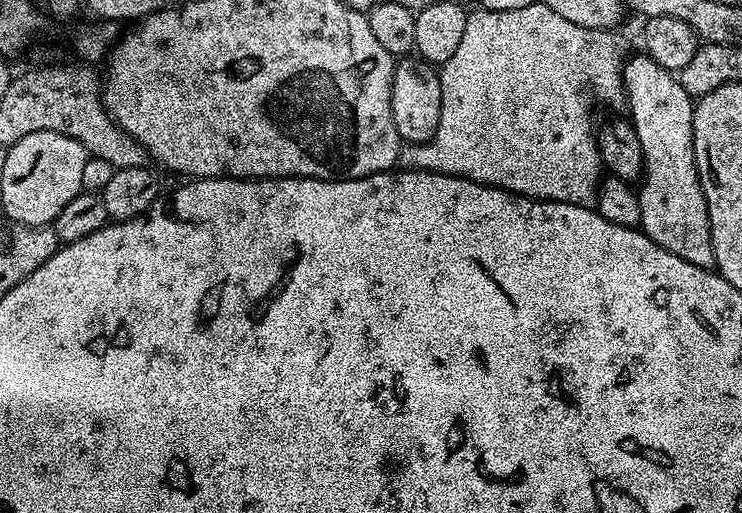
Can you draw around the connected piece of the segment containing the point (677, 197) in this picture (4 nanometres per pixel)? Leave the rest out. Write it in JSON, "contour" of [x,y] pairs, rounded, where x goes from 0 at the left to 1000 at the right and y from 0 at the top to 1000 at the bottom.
{"contour":[[[872,105],[861,107],[848,107],[841,119],[838,138],[848,218],[845,224],[849,228],[852,251],[860,261],[860,277],[865,277],[868,310],[868,341],[860,359],[860,380],[865,402],[863,444],[903,495],[914,495],[914,503],[925,511],[935,511],[935,519],[964,524],[965,497],[957,456],[957,417],[951,409],[951,386],[943,361],[943,341],[935,308],[935,253],[933,251],[935,189],[918,168],[915,154],[907,142],[887,129],[887,121],[881,121]]]}

